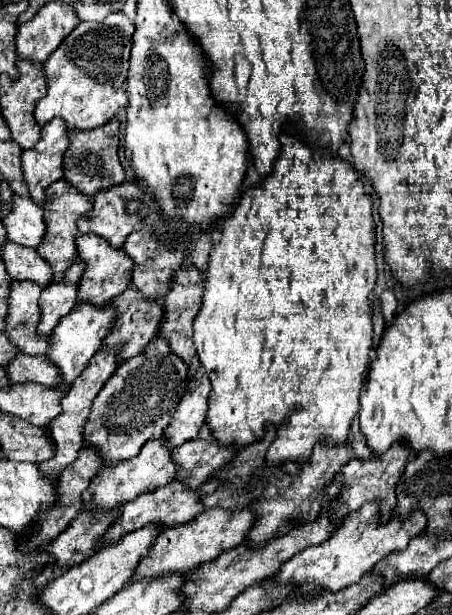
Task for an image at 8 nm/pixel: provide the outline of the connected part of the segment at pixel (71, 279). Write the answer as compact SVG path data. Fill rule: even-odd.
M75 262L71 268L67 268L61 282L43 288L39 298L41 320L37 326L37 336L47 336L57 326L57 322L73 310L77 302L77 282L81 274L83 274L83 264Z

